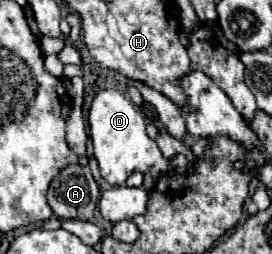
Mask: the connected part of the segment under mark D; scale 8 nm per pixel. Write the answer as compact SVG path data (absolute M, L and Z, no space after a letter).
M100 90L92 106L88 110L88 126L90 126L90 138L94 144L94 158L98 160L100 174L110 186L124 186L126 178L132 172L150 174L154 180L164 176L166 170L166 158L162 156L158 144L148 138L146 134L146 116L140 108L132 104L122 92L118 90Z

